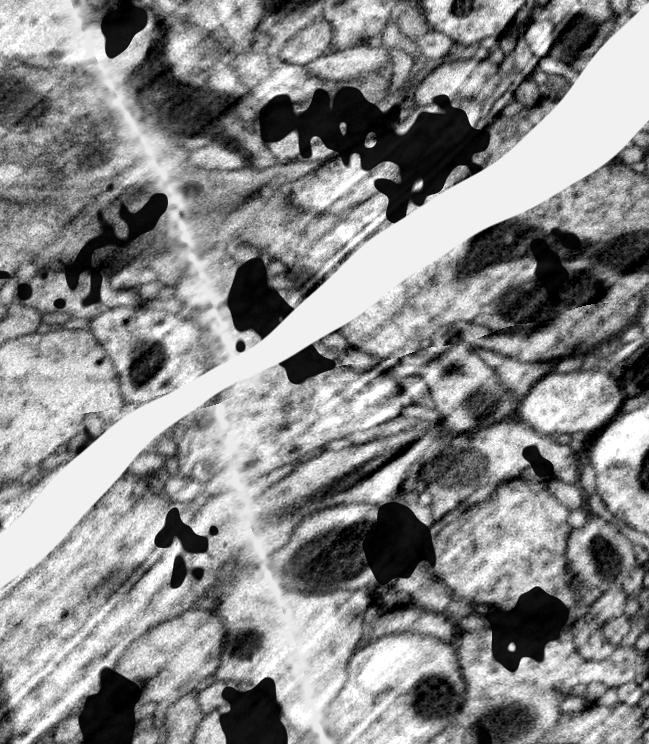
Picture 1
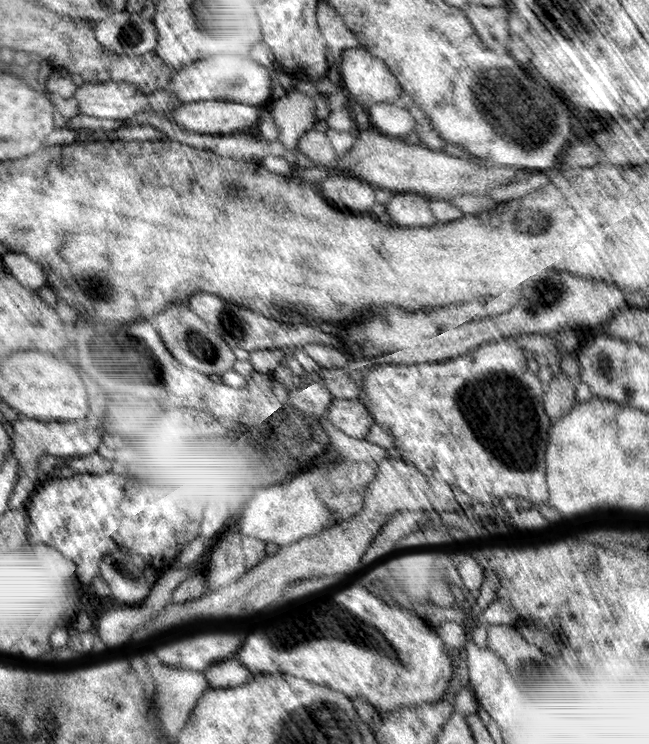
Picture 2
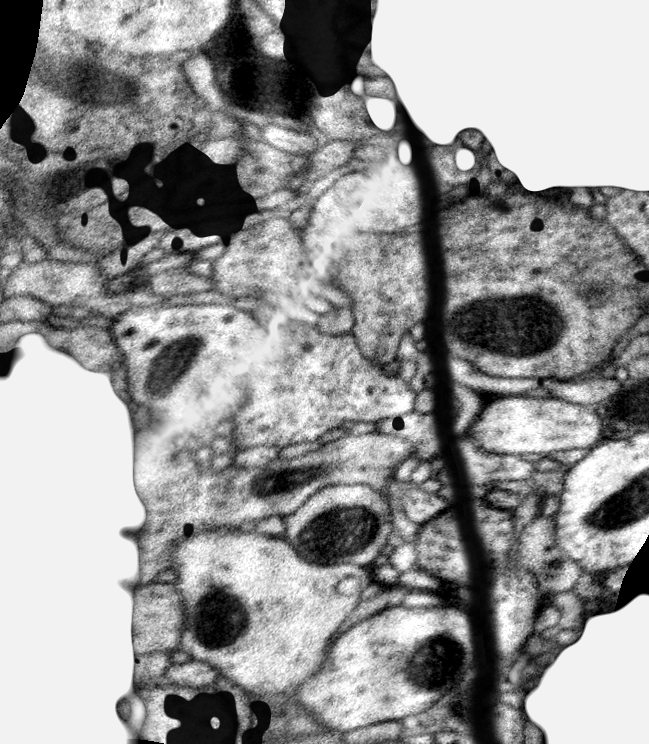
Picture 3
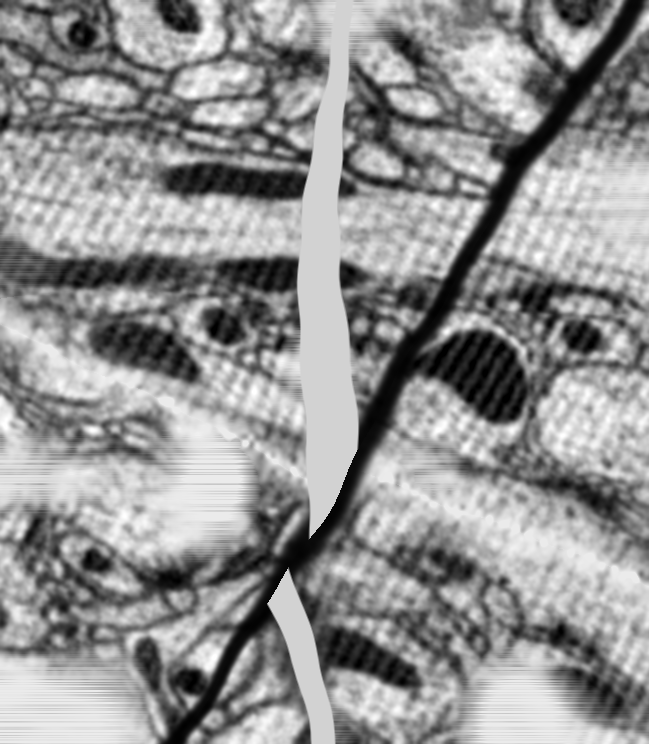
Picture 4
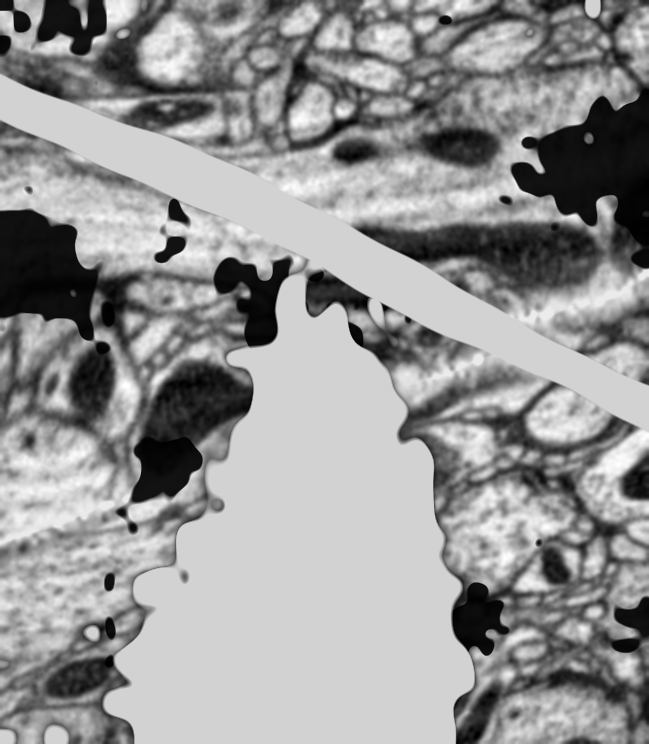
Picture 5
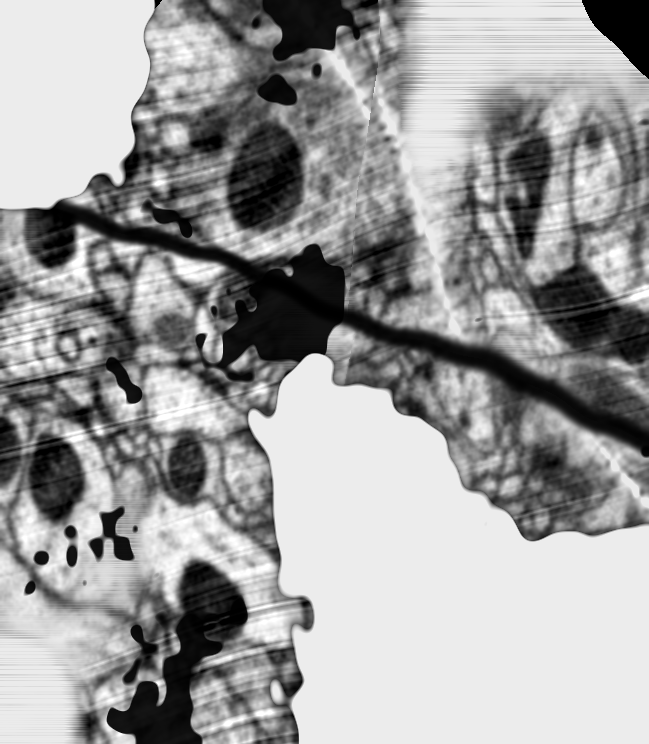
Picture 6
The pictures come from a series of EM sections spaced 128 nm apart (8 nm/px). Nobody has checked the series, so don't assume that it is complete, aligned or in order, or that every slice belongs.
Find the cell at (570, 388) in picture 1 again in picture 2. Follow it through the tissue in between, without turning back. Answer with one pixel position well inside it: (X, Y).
(37, 386)

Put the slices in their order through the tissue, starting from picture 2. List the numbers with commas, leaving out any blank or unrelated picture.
2, 4, 5, 1, 3, 6

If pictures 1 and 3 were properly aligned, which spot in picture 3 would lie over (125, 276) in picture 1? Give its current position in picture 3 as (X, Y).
(142, 268)

